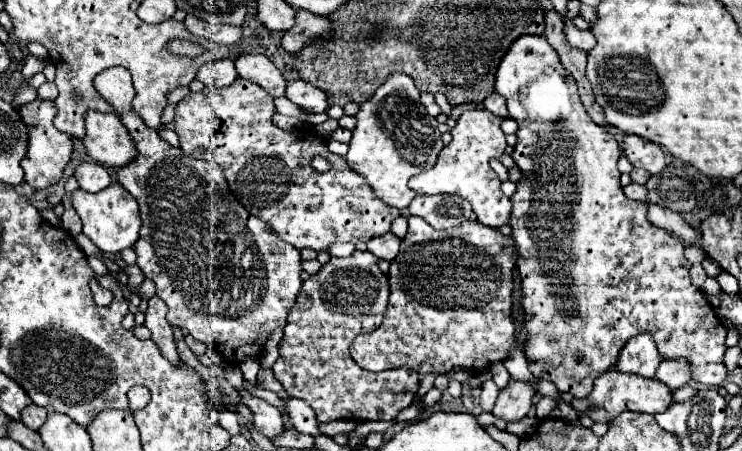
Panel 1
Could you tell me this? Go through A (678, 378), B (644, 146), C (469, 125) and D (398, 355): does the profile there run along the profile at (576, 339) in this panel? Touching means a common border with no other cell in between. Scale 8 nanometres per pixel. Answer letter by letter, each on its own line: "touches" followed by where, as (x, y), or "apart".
A: touches (683, 360)
B: touches (620, 147)
C: touches (510, 210)
D: touches (515, 250)

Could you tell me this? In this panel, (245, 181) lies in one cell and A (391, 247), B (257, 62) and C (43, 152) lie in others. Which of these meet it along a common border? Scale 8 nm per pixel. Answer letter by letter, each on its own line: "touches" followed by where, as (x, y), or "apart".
A: touches (377, 236)
B: touches (258, 85)
C: apart

